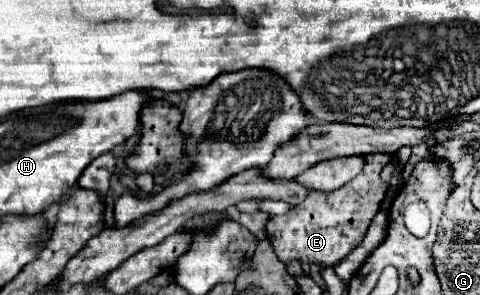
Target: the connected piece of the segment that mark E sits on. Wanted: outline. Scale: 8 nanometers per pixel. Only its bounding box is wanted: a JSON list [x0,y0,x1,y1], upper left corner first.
[267,153,391,267]

